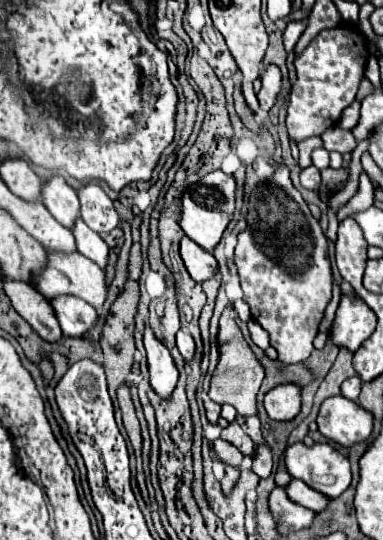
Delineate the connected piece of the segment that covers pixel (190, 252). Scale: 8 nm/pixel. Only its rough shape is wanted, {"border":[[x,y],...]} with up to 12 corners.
{"border":[[182,238],[180,254],[196,282],[218,272],[214,254],[190,238]]}

